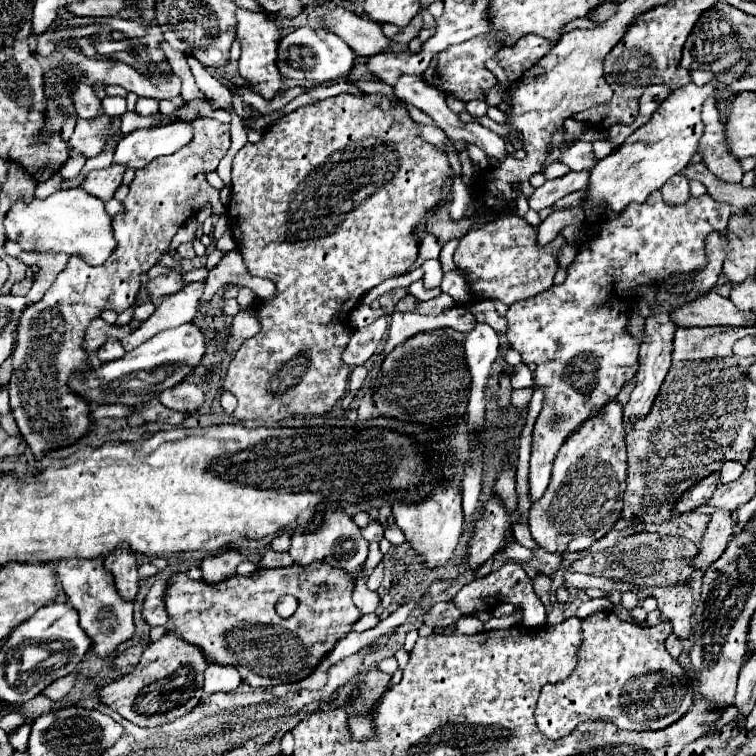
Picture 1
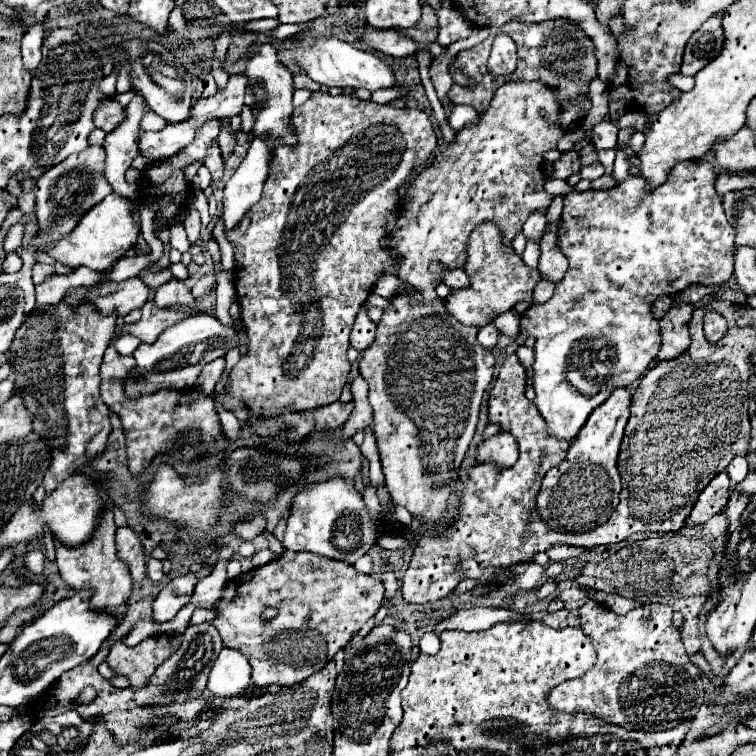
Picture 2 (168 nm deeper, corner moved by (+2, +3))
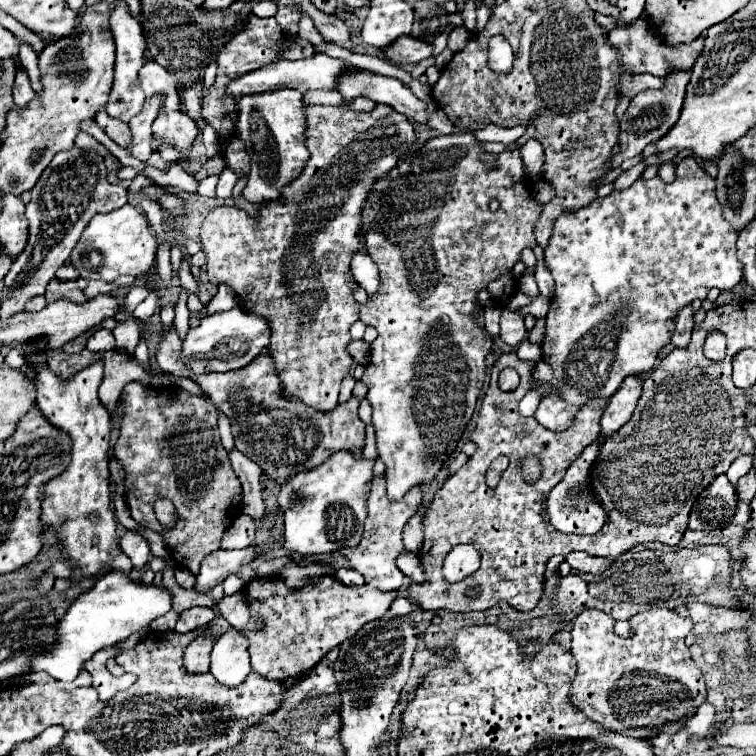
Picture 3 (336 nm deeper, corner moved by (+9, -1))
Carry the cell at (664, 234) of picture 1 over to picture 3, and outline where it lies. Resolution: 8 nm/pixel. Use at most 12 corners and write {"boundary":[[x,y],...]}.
{"boundary":[[693,156],[561,214],[543,360],[567,430],[743,280]]}

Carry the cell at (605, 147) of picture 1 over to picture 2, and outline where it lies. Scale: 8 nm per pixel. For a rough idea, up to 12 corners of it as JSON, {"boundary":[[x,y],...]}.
{"boundary":[[566,152],[554,162],[554,172],[548,178],[566,180],[580,172],[578,152]]}

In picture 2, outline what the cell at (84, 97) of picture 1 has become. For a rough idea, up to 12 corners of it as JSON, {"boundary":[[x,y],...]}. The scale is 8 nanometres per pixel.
{"boundary":[[116,100],[96,108],[94,126],[114,130],[124,116]]}

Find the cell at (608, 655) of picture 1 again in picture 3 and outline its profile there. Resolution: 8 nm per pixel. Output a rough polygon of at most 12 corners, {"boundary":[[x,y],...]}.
{"boundary":[[675,610],[571,630],[571,702],[621,736],[677,732],[705,678]]}

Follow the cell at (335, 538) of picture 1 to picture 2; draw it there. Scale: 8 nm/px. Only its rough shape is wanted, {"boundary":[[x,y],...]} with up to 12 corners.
{"boundary":[[354,484],[294,498],[282,544],[354,564],[376,532]]}

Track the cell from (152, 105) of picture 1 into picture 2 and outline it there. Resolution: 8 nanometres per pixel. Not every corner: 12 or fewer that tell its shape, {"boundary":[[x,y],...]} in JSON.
{"boundary":[[136,94],[104,140],[104,176],[114,194],[138,198],[124,172],[140,154],[138,124],[148,104]]}

